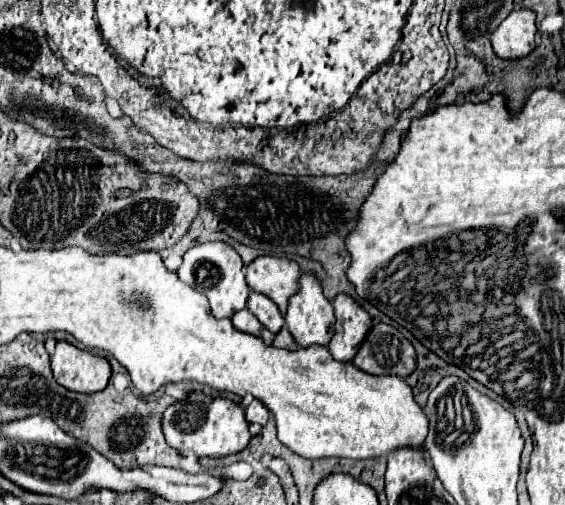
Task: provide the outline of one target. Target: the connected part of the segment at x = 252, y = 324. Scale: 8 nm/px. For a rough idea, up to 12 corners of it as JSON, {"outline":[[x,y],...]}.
{"outline":[[247,309],[233,315],[235,329],[273,343],[273,333]]}

